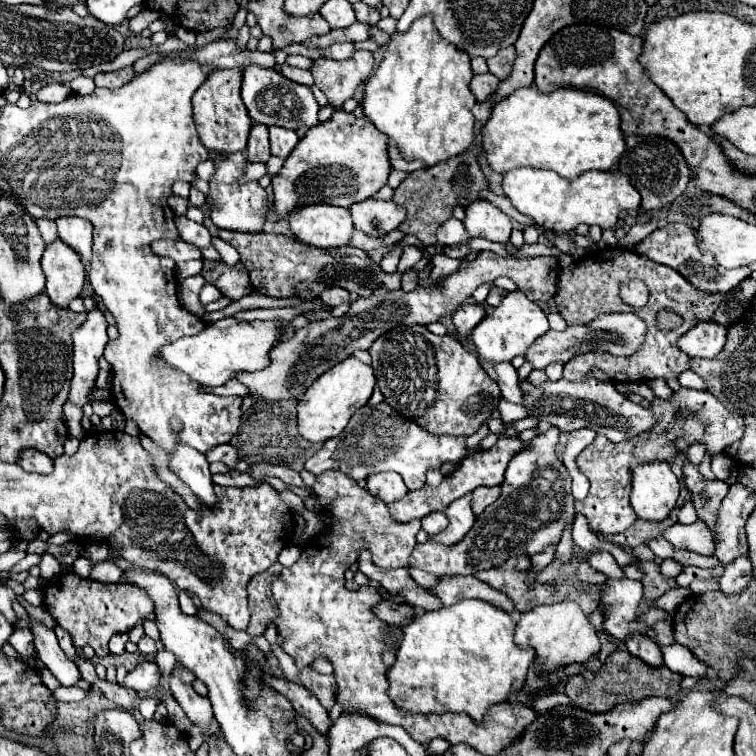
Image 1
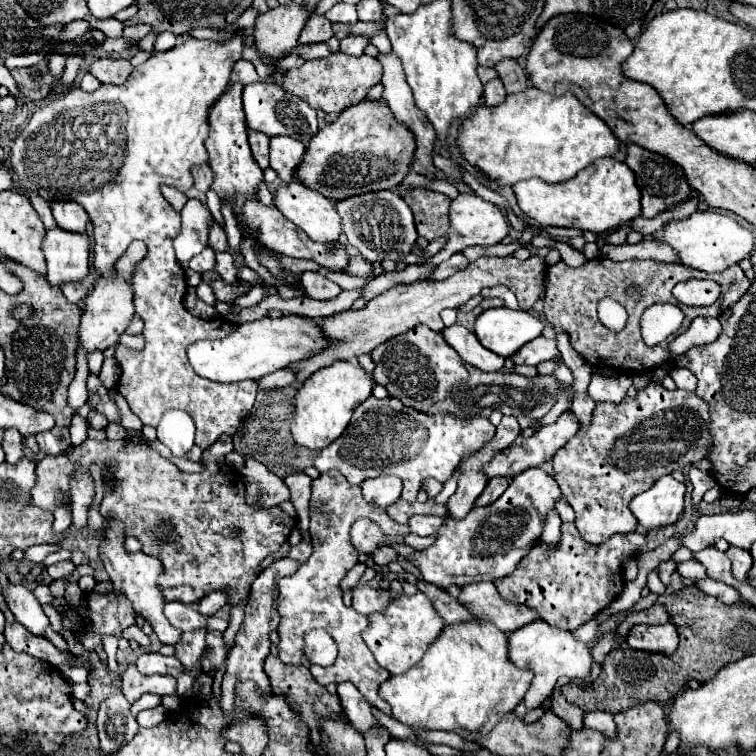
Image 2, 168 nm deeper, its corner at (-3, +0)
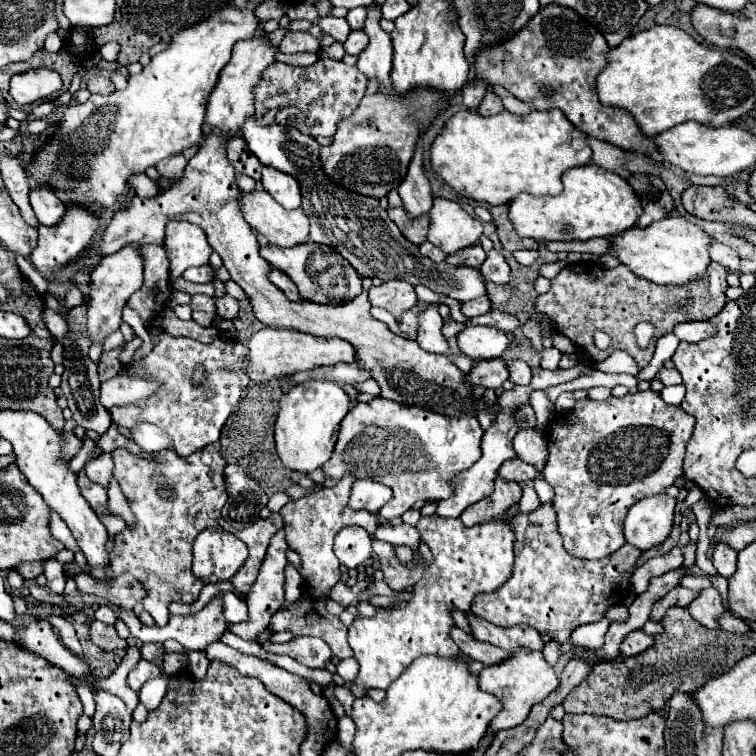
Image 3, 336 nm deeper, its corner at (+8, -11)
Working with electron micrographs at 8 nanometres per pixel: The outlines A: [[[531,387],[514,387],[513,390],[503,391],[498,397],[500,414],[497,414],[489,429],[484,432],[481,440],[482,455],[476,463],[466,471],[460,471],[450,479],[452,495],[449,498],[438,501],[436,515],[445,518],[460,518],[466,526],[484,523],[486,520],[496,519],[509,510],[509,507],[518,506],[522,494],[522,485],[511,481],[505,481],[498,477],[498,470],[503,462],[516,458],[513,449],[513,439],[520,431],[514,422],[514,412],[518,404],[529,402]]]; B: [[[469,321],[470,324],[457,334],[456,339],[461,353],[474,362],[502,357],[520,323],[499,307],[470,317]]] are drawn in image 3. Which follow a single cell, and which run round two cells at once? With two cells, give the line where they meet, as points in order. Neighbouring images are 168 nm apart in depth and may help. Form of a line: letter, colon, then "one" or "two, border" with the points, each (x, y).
A: two, border (497, 476), (494, 479), (490, 493), (473, 502), (460, 517)
B: two, border (470, 324), (494, 326), (510, 335)

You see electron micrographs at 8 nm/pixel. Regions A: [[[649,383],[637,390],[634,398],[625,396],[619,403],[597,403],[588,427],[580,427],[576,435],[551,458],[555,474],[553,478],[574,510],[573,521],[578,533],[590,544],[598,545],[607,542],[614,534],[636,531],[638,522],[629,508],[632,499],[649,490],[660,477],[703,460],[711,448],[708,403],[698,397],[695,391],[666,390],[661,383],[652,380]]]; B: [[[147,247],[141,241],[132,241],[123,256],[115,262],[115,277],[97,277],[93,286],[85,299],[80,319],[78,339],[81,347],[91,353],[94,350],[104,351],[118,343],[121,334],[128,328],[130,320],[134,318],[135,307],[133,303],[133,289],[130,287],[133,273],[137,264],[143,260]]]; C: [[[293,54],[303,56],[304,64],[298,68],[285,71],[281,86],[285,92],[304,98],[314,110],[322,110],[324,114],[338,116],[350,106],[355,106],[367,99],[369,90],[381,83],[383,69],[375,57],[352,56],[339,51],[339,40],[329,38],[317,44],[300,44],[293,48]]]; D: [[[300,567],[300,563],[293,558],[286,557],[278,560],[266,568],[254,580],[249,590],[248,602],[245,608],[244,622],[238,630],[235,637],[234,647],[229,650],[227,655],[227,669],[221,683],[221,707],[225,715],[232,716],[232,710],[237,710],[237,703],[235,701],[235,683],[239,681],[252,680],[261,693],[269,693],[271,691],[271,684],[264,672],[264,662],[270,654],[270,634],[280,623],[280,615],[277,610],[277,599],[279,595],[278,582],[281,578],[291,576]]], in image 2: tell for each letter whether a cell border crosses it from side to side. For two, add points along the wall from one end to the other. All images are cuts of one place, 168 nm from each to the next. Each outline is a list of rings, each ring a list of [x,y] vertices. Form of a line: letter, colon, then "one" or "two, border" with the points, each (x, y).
A: one
B: one
C: two, border (338, 51), (319, 58), (305, 60)
D: one

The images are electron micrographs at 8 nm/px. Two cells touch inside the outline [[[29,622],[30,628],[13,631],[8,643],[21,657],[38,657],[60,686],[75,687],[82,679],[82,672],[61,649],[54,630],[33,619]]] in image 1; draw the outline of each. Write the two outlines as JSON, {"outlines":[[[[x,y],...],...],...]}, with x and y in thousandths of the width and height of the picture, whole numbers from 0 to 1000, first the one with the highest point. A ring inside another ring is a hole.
{"outlines":[[[[44,819],[38,823],[45,841],[46,868],[69,889],[79,907],[99,909],[108,898],[108,889],[81,858],[71,833]]],[[[36,829],[17,835],[17,839],[12,843],[11,851],[26,865],[28,869],[46,868],[45,841]]]]}

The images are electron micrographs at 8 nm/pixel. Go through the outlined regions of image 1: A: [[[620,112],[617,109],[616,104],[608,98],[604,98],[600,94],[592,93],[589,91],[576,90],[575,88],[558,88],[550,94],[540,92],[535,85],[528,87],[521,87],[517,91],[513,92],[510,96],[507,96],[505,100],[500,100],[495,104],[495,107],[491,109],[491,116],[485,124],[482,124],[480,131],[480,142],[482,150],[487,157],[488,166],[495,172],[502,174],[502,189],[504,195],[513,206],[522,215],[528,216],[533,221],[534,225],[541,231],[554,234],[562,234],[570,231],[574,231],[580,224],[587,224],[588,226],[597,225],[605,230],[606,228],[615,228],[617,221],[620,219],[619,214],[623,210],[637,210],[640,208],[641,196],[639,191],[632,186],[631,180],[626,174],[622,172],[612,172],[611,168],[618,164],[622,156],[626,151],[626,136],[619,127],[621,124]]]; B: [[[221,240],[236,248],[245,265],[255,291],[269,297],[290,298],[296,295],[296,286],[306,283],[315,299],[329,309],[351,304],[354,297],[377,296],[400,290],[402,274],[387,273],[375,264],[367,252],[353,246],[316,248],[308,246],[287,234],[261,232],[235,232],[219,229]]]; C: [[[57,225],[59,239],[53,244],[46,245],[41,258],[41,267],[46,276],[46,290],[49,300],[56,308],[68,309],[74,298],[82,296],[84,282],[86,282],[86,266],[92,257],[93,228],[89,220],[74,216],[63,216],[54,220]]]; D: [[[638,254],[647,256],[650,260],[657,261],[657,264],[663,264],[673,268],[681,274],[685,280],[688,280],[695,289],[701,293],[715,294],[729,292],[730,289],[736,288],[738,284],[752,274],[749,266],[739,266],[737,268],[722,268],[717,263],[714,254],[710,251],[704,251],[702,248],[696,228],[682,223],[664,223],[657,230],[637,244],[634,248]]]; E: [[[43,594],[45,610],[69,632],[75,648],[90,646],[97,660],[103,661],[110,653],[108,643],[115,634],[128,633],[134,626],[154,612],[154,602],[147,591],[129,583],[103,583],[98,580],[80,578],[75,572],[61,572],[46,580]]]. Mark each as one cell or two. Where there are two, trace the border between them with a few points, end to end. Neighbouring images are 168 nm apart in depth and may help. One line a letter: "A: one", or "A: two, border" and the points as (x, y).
A: two, border (610, 171), (591, 169), (574, 179), (568, 179), (552, 170), (519, 166), (502, 174)
B: two, border (354, 296), (342, 287), (335, 286), (326, 288), (320, 294), (319, 299)
C: two, border (59, 239), (64, 241), (76, 253), (85, 266)
D: one
E: one

